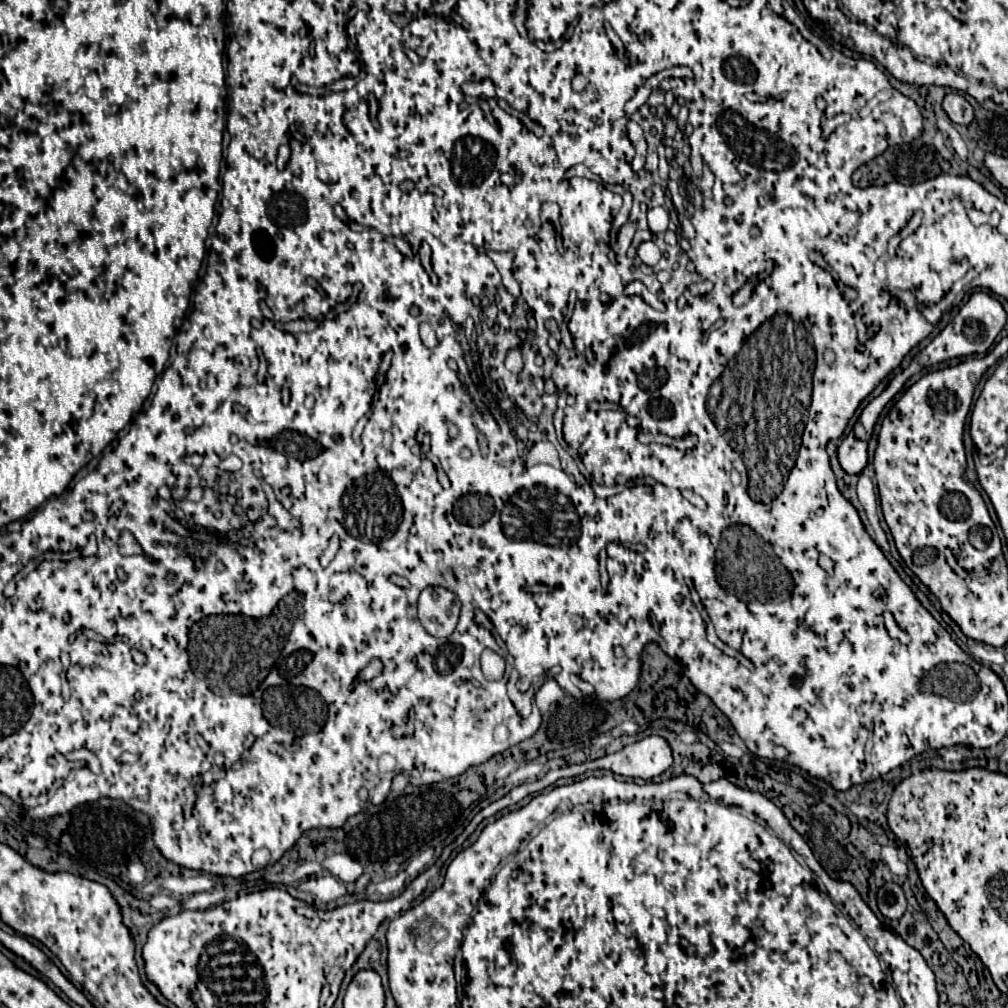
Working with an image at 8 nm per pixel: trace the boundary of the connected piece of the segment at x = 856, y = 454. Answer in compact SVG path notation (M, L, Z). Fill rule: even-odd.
M850 435L837 448L838 461L848 475L858 475L868 463L868 441L850 441Z

